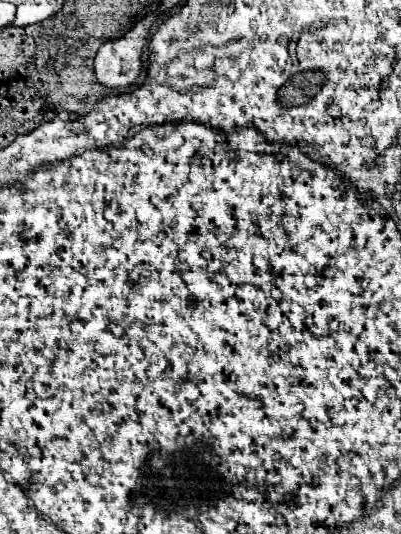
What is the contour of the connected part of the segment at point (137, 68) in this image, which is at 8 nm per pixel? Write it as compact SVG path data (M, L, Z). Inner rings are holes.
M128 32L124 38L104 42L94 58L98 82L110 90L130 88L142 72L142 48L146 40L146 36Z

